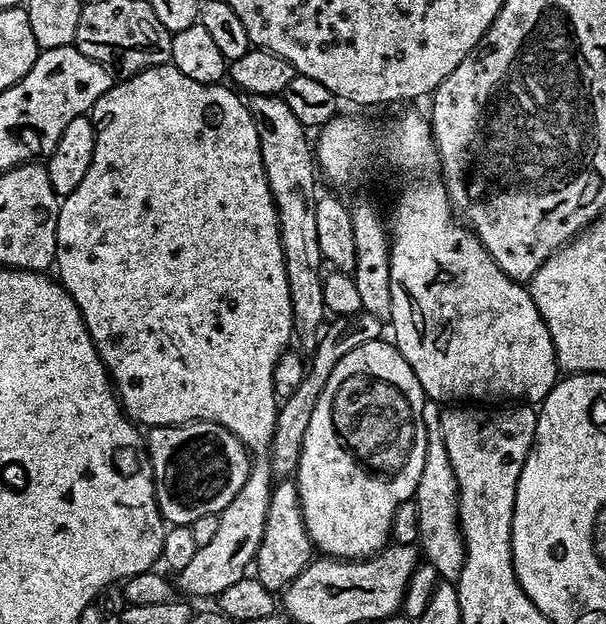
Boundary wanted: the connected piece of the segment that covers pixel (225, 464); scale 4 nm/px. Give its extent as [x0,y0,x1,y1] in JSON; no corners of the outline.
[147,420,251,525]

